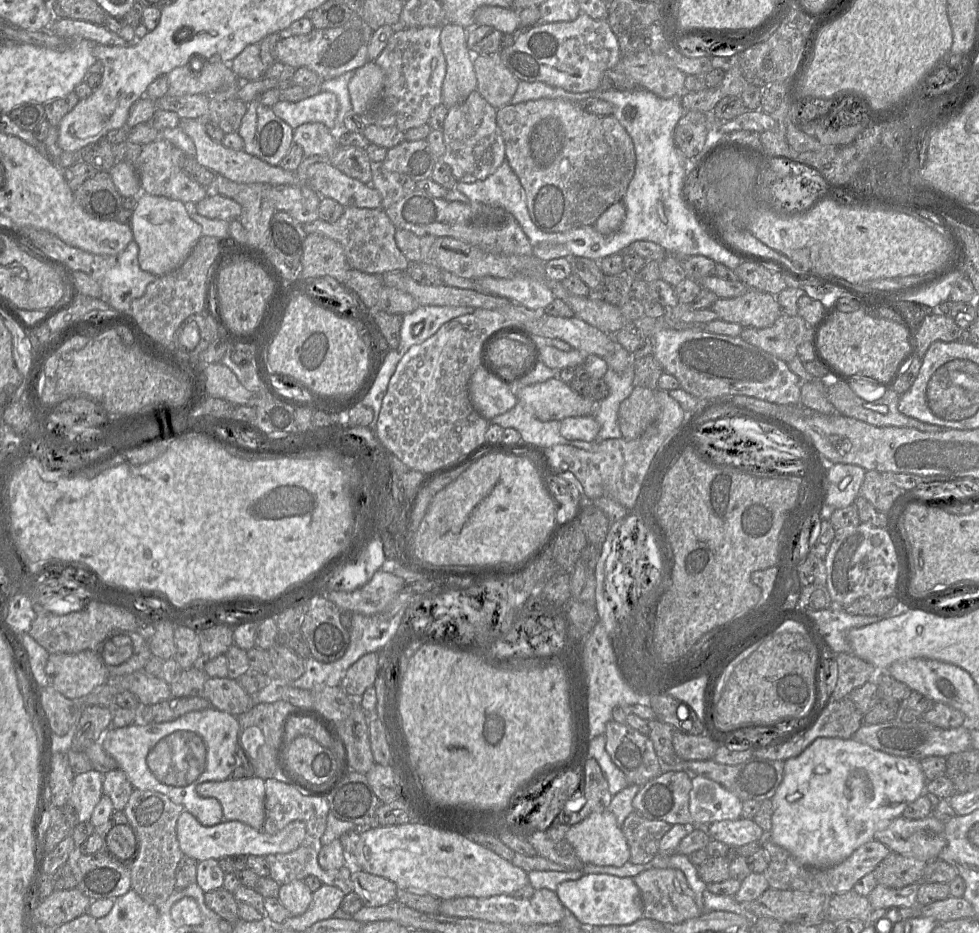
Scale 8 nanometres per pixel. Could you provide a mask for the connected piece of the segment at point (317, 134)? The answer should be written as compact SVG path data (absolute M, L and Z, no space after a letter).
M305 123L293 130L293 142L299 145L305 157L332 157L339 145L326 125Z

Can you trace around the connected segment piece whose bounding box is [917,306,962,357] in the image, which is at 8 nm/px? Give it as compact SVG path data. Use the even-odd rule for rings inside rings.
M938 306L933 308L933 313L927 315L917 330L918 355L923 357L930 345L935 341L956 341L962 333L962 328L957 325L952 317L939 314Z

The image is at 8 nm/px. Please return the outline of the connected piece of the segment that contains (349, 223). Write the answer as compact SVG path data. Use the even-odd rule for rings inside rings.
M345 207L336 222L317 219L303 224L303 229L306 235L315 233L337 241L342 246L351 269L381 276L390 271L405 271L410 263L397 247L396 228L382 208Z

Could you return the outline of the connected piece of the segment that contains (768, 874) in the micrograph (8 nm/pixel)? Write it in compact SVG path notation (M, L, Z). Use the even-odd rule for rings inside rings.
M770 832L764 835L761 847L769 855L768 866L763 872L769 883L769 888L777 890L802 890L827 896L852 890L853 886L863 876L872 873L877 865L892 852L883 843L873 839L858 847L842 862L826 868L815 868L801 863L787 849L773 843L770 839Z

